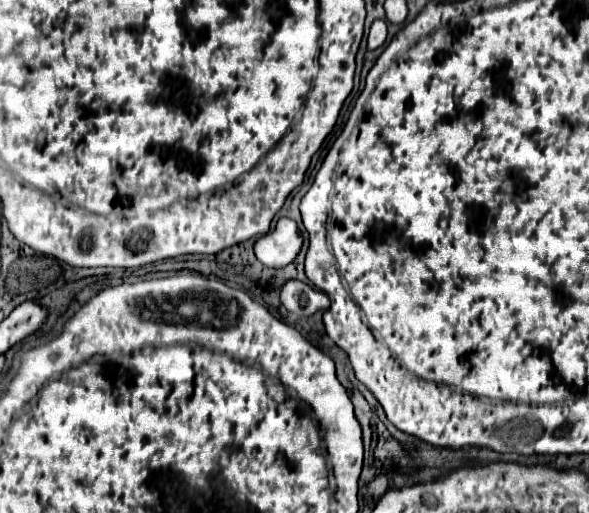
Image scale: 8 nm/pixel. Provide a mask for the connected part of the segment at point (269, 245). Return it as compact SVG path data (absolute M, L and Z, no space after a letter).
M280 217L274 231L266 233L254 243L254 253L266 267L286 267L296 259L302 243L304 239L296 221L290 217Z

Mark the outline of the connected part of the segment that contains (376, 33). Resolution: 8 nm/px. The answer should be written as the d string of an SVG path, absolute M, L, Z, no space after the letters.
M374 21L368 33L368 49L378 49L386 41L386 23L384 21Z

